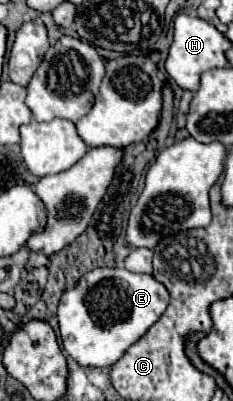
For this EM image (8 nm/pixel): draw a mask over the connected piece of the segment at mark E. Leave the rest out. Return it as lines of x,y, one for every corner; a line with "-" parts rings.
123,267
87,271
73,289
63,291
57,321
65,353
83,367
111,367
139,341
169,305
167,289
151,275
131,273

